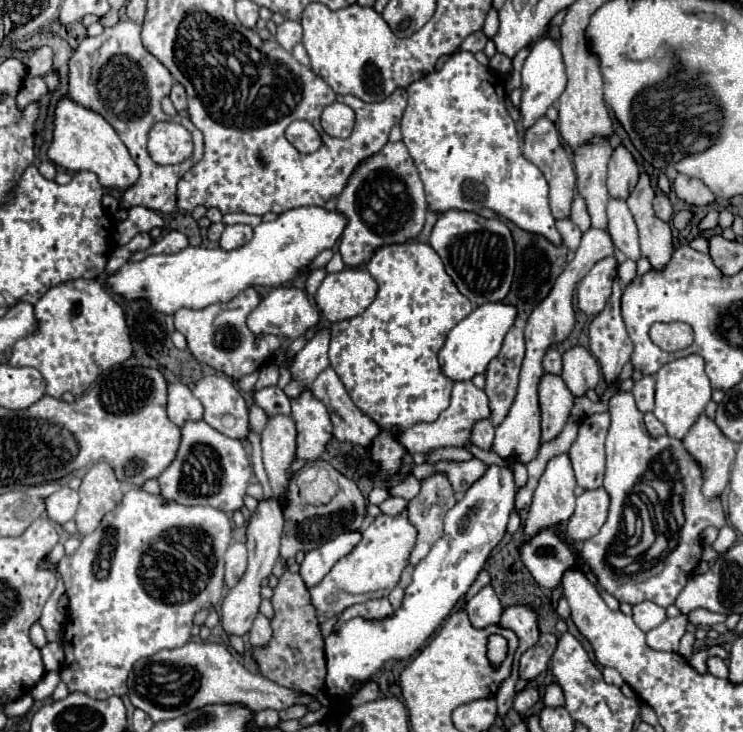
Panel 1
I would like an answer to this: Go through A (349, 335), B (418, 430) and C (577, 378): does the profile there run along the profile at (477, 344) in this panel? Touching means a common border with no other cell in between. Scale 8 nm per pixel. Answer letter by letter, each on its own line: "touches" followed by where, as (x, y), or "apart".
A: touches (444, 344)
B: touches (462, 380)
C: apart

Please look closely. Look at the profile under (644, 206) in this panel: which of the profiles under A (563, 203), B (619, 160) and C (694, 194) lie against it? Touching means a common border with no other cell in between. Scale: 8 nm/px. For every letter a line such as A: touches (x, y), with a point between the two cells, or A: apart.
A: apart
B: touches (633, 187)
C: apart

